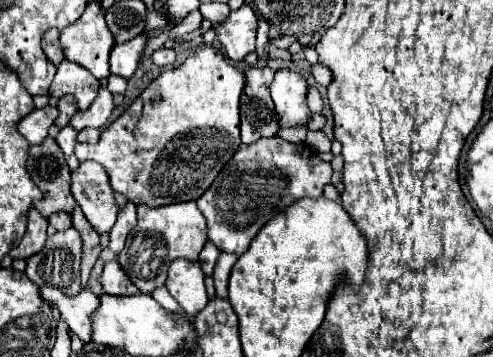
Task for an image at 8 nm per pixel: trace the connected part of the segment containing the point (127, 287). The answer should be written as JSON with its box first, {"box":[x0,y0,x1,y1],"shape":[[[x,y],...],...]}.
{"box":[101,261,139,295],"shape":[[[117,261],[105,263],[101,285],[103,285],[103,291],[111,295],[137,295],[139,293],[139,289],[129,281],[129,277],[125,275],[125,271],[121,269]]]}

